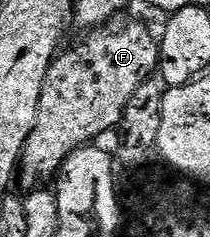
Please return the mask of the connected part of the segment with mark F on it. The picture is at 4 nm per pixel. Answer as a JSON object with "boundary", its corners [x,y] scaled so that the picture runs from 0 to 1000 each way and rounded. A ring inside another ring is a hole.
{"boundary":[[[695,89],[529,122],[438,122],[419,160],[386,165],[343,211],[305,207],[243,266],[195,371],[176,523],[110,629],[100,768],[110,751],[119,781],[181,789],[200,751],[257,755],[352,633],[448,603],[543,532],[552,544],[652,371],[752,300],[767,177],[719,148]]]}

